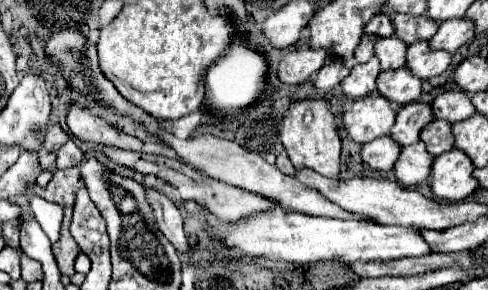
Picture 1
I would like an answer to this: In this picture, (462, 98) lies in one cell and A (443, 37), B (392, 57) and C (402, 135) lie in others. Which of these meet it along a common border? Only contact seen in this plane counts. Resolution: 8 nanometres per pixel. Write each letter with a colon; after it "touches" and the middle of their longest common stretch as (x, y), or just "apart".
A: apart
B: apart
C: touches (432, 110)

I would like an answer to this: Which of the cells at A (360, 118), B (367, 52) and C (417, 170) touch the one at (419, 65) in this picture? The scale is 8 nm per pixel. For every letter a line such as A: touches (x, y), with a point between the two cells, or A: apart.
A: apart
B: apart
C: apart

